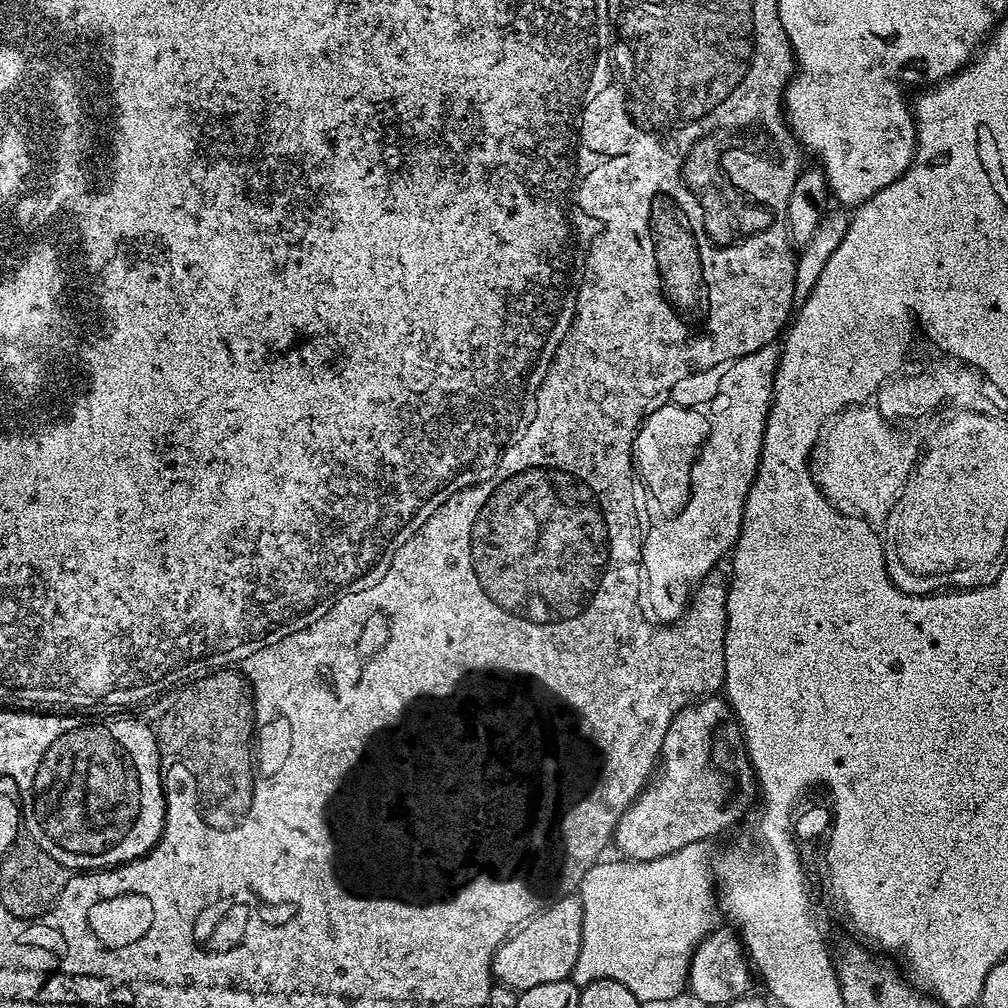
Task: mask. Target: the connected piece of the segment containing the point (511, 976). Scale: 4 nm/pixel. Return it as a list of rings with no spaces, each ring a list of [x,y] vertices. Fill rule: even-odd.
[[[579,895],[561,896],[548,905],[543,912],[537,912],[527,924],[516,929],[496,950],[492,961],[492,975],[503,987],[519,994],[530,990],[530,986],[542,986],[542,982],[558,982],[571,977],[574,962],[578,962],[578,950],[582,944],[582,902]]]

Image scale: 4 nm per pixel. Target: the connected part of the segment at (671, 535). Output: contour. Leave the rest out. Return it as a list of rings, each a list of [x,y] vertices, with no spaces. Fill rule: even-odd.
[[[779,343],[762,346],[762,350],[754,350],[754,354],[746,354],[742,358],[731,361],[723,369],[723,376],[715,392],[722,392],[722,398],[718,402],[718,422],[716,422],[716,434],[714,434],[714,444],[710,446],[710,484],[702,482],[702,478],[708,476],[694,476],[696,492],[694,492],[694,502],[690,504],[688,512],[680,516],[680,520],[666,532],[656,532],[654,540],[643,542],[640,556],[642,564],[652,568],[652,582],[650,588],[652,597],[648,604],[656,611],[656,616],[660,622],[677,621],[685,612],[690,603],[690,597],[694,589],[709,575],[708,572],[720,559],[727,557],[735,549],[736,539],[742,530],[742,518],[744,517],[744,507],[746,498],[750,494],[750,486],[756,477],[756,471],[760,465],[760,455],[762,454],[762,438],[766,430],[766,418],[772,405],[772,387],[774,378],[778,370],[780,361]]]

